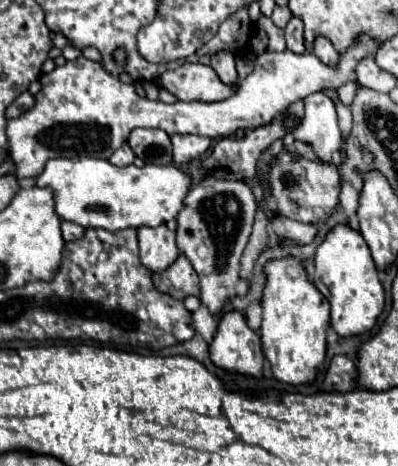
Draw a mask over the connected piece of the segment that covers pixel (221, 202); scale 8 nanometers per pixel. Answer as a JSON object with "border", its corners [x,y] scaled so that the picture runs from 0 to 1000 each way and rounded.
{"border":[[[528,376],[477,406],[457,457],[447,457],[442,526],[497,586],[508,616],[503,642],[528,672],[548,672],[568,642],[593,633],[593,607],[603,603],[603,547],[623,521],[638,457],[643,427],[613,388],[538,384]]]}

